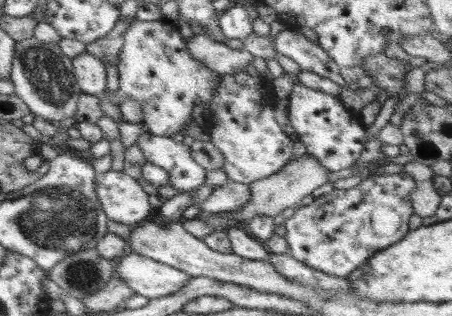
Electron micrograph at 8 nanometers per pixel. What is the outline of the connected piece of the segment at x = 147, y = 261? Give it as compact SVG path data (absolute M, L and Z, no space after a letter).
M126 251L118 264L115 264L114 270L128 288L132 288L136 294L148 299L157 299L176 293L191 277L186 272L134 251Z

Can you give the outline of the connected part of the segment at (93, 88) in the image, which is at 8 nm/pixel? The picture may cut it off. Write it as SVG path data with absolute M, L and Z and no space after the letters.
M88 52L72 59L76 84L83 93L98 96L107 90L105 65Z

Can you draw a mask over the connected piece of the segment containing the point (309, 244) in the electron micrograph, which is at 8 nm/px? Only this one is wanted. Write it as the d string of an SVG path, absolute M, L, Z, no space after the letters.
M402 171L373 175L350 189L332 191L307 200L292 217L286 219L285 239L290 255L313 270L336 278L347 278L376 252L402 240L410 230L412 191L416 180Z

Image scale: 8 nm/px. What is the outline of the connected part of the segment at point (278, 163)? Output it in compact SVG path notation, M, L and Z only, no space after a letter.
M242 71L220 75L220 86L214 98L206 104L212 116L205 127L210 142L224 155L222 170L234 182L250 184L280 172L292 158L294 137L288 137L274 118L278 98L273 82L263 76L253 77Z

